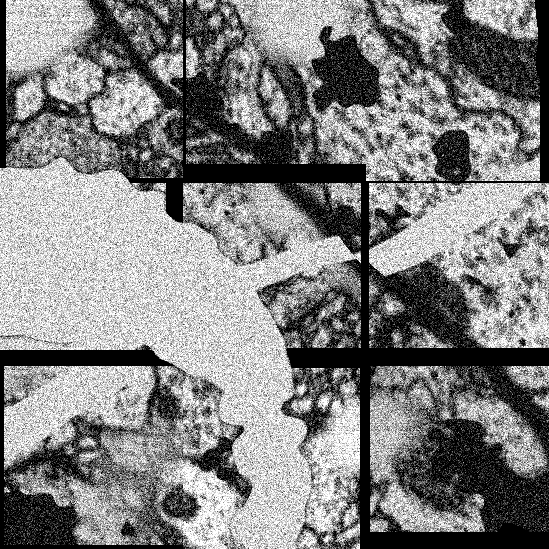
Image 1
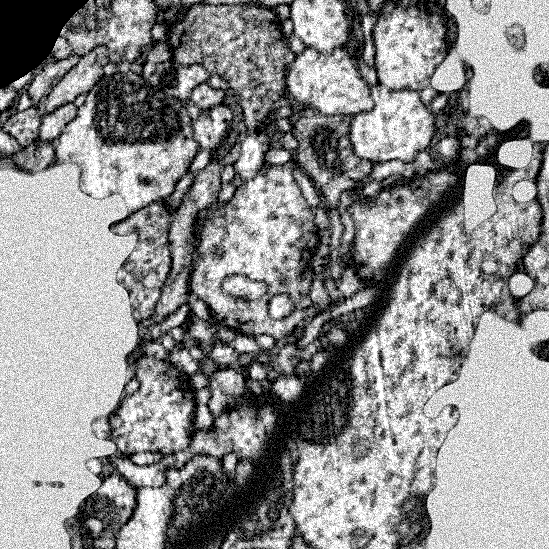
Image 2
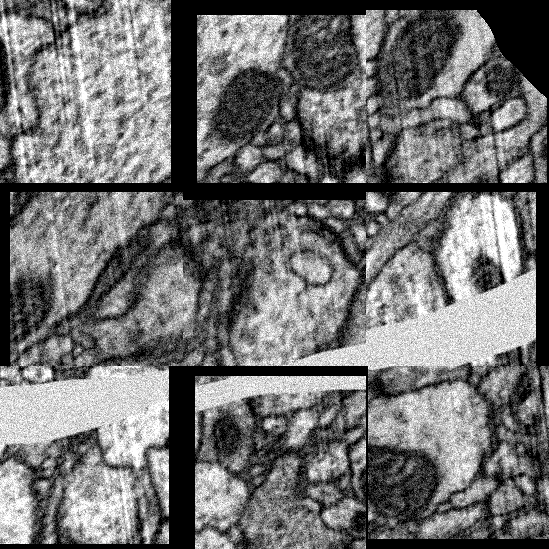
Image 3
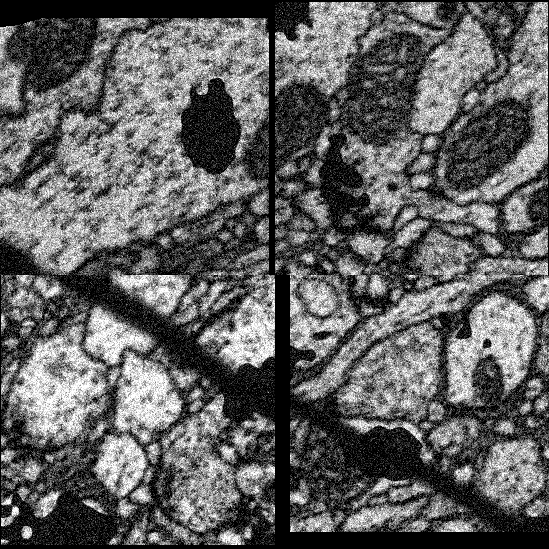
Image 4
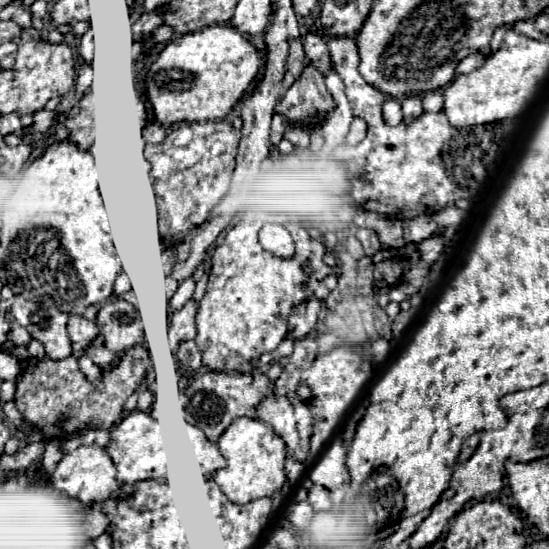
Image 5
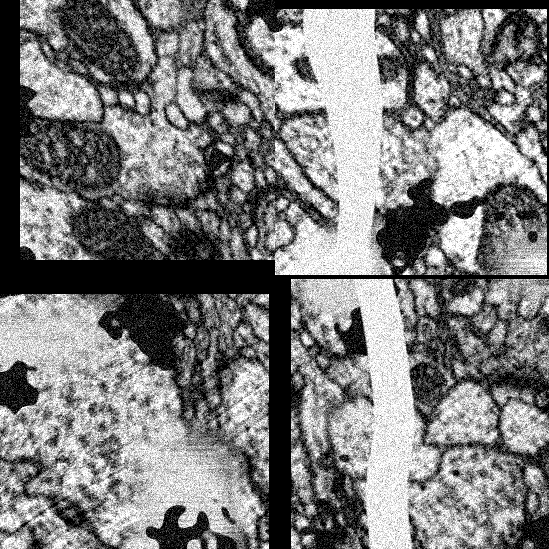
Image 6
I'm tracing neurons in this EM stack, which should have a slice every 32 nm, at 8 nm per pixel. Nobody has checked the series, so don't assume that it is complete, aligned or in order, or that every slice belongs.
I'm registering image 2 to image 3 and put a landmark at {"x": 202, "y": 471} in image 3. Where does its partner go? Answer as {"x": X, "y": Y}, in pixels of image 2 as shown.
{"x": 343, "y": 106}

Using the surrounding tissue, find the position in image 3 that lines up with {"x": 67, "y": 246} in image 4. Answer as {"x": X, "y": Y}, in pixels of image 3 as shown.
{"x": 83, "y": 255}

